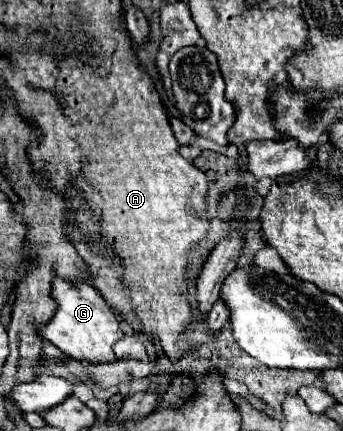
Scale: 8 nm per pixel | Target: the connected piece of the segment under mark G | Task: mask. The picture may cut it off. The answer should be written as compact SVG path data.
M54 279L54 293L58 301L56 317L40 329L42 337L50 343L54 343L62 353L66 353L70 359L82 361L82 363L114 363L116 355L112 351L112 345L124 337L124 331L114 315L114 311L106 305L102 295L86 281L72 285L64 279Z

